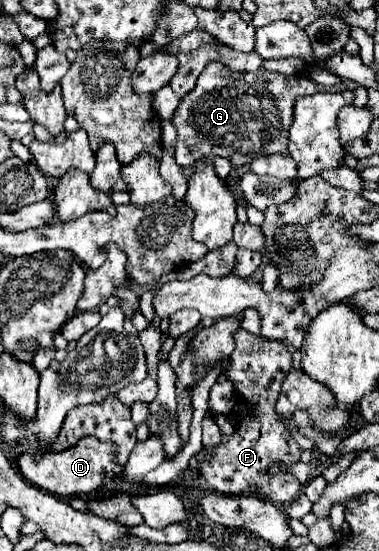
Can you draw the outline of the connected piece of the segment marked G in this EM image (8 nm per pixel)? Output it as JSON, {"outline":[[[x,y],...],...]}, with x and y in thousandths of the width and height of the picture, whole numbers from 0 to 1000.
{"outline":[[[551,114],[525,136],[515,162],[478,180],[451,216],[472,238],[462,289],[478,303],[499,303],[530,285],[578,281],[615,292],[615,307],[636,307],[662,299],[678,285],[726,278],[757,281],[778,180],[852,165],[894,165],[894,158],[836,154],[799,136],[747,140],[704,125],[683,125],[673,132],[620,132],[588,114]]]}

